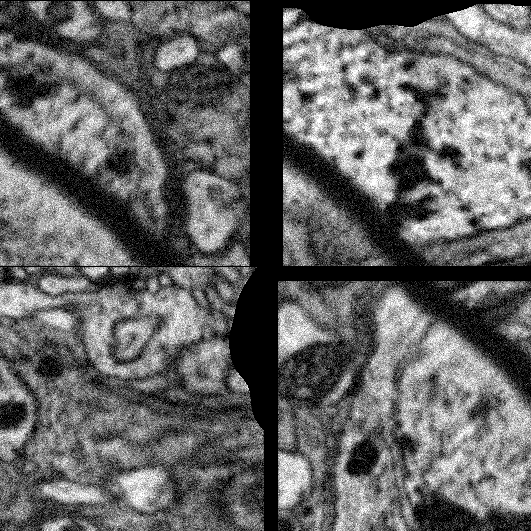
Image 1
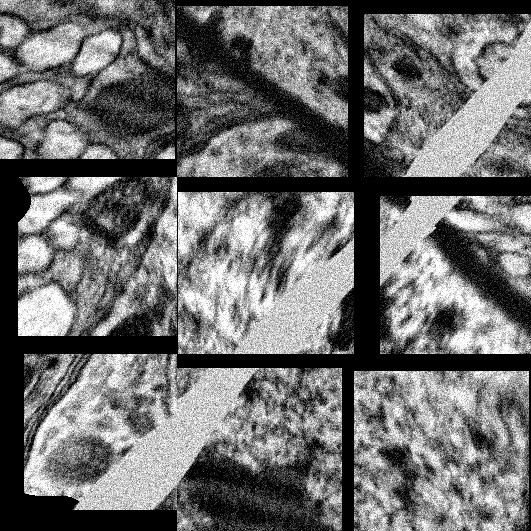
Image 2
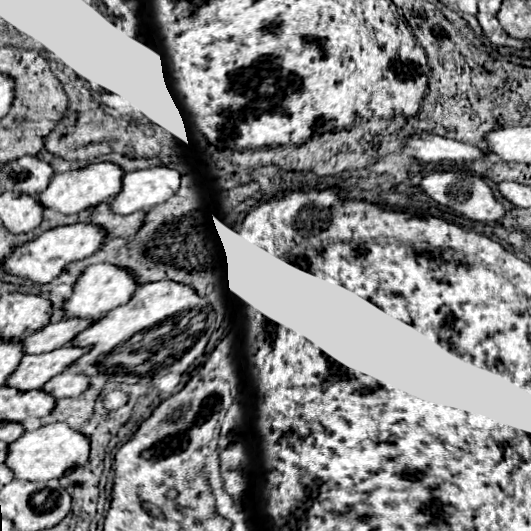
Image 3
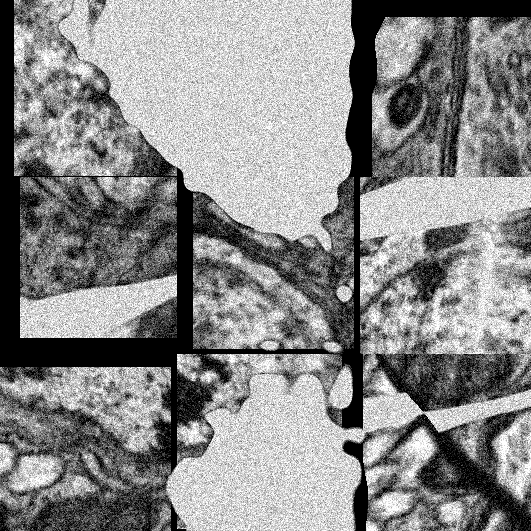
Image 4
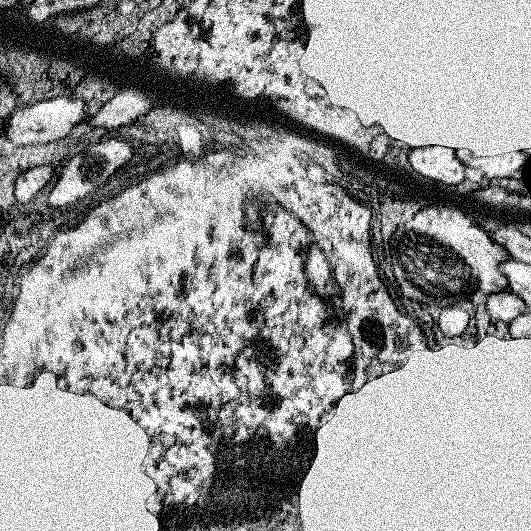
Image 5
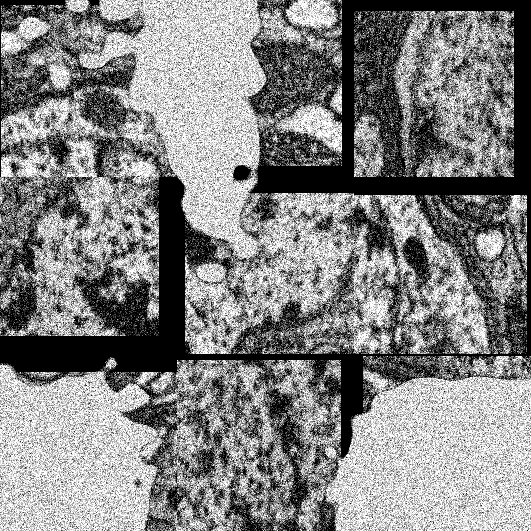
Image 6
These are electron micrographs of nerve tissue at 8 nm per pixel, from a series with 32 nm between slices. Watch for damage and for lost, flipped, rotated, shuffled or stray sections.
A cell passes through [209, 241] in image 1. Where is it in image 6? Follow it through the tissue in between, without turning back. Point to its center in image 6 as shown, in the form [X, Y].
[365, 158]

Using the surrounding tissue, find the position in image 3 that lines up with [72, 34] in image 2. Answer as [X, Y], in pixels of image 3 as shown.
[110, 171]

